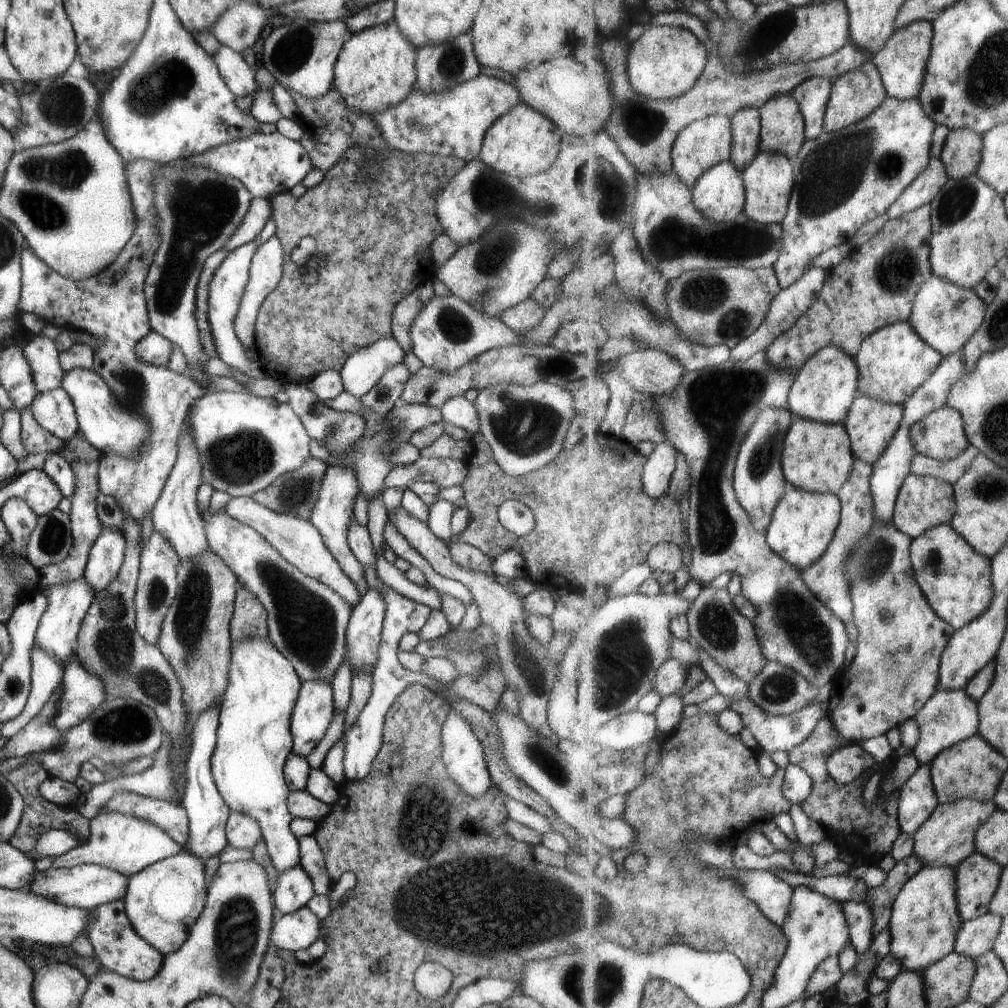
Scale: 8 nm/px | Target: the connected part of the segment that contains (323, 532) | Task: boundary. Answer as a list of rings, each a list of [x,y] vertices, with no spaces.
[[[328,466],[321,477],[318,495],[315,504],[310,510],[308,519],[319,531],[323,544],[325,544],[331,556],[339,563],[340,569],[362,596],[368,589],[362,564],[357,562],[346,543],[346,530],[349,523],[353,521],[353,501],[358,490],[358,482],[355,473],[351,469]]]

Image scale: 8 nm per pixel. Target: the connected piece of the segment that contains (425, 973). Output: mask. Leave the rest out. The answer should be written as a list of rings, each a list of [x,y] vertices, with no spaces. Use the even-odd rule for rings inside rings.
[[[425,961],[413,973],[414,989],[422,997],[436,999],[445,994],[452,977],[452,972],[442,964]]]

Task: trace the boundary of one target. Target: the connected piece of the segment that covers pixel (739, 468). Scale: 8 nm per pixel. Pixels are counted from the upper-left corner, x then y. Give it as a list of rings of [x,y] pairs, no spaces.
[[[771,407],[761,411],[745,437],[734,470],[734,487],[742,507],[750,514],[756,529],[764,535],[770,527],[773,513],[786,496],[790,485],[786,479],[782,454],[786,434],[792,429],[794,415],[789,409]]]

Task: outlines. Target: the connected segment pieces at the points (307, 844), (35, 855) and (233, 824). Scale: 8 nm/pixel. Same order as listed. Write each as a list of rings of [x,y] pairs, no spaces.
[[[311,836],[298,838],[298,864],[309,875],[315,895],[327,895],[331,888],[327,867],[318,842]]]
[[[51,829],[37,835],[33,845],[32,859],[34,861],[47,856],[64,855],[79,844],[80,838],[75,833],[63,829]]]
[[[230,810],[224,826],[226,841],[233,848],[249,848],[250,850],[262,838],[262,832],[254,818],[243,813]]]

